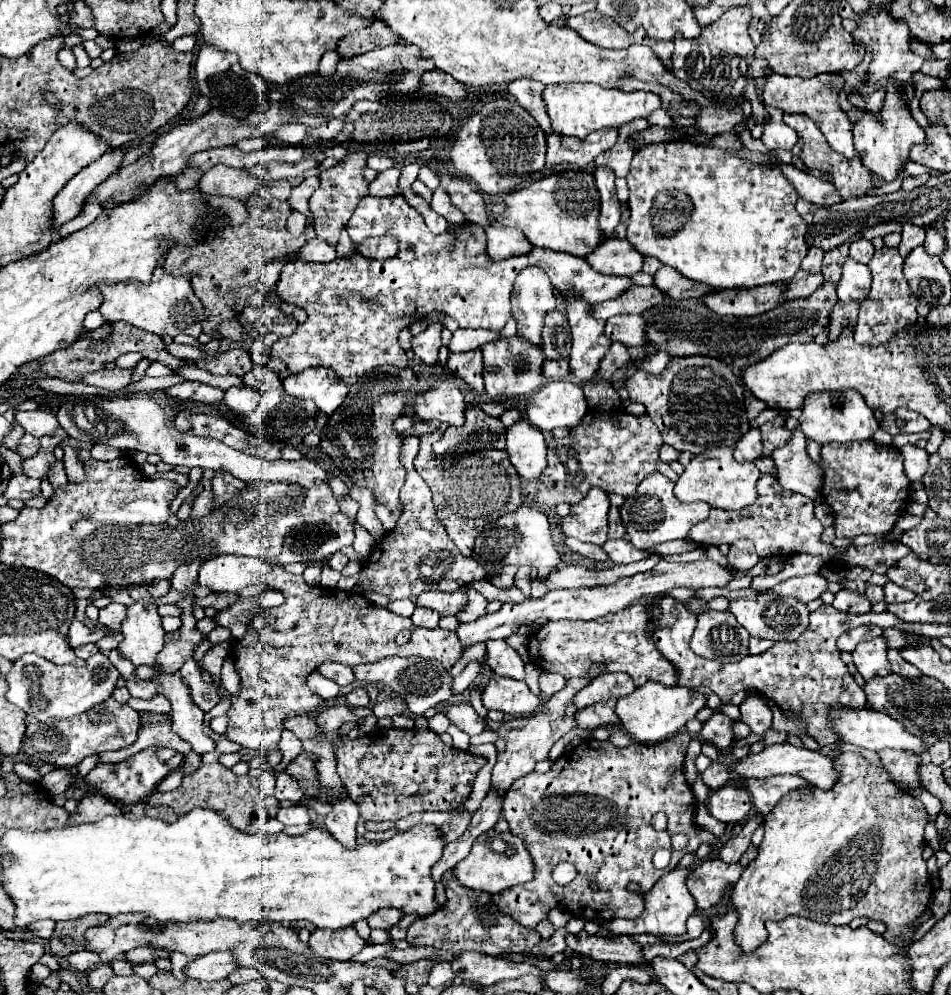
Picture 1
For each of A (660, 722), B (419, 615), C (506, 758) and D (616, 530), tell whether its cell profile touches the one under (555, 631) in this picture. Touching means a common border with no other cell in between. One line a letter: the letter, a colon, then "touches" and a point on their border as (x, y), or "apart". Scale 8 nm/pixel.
A: touches (658, 681)
B: apart
C: touches (588, 669)
D: apart

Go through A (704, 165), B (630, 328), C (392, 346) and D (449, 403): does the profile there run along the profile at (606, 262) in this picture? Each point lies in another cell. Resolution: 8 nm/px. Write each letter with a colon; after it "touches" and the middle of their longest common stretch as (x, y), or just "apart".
A: touches (635, 246)
B: apart
C: touches (604, 273)
D: apart

